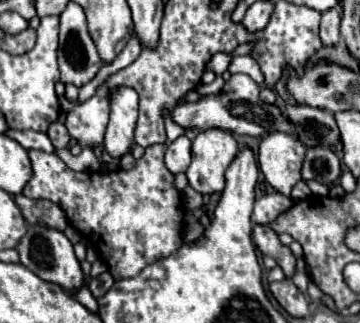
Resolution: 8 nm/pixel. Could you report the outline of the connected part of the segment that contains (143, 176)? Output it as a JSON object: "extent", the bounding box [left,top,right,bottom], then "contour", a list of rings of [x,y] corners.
{"extent":[22,144,184,280],"contour":[[[164,144],[148,146],[132,170],[74,172],[56,154],[28,150],[32,178],[22,194],[58,204],[66,212],[70,226],[100,252],[114,280],[134,278],[148,264],[170,256],[184,244],[182,194],[174,186],[174,174],[164,166],[164,152]]]}

